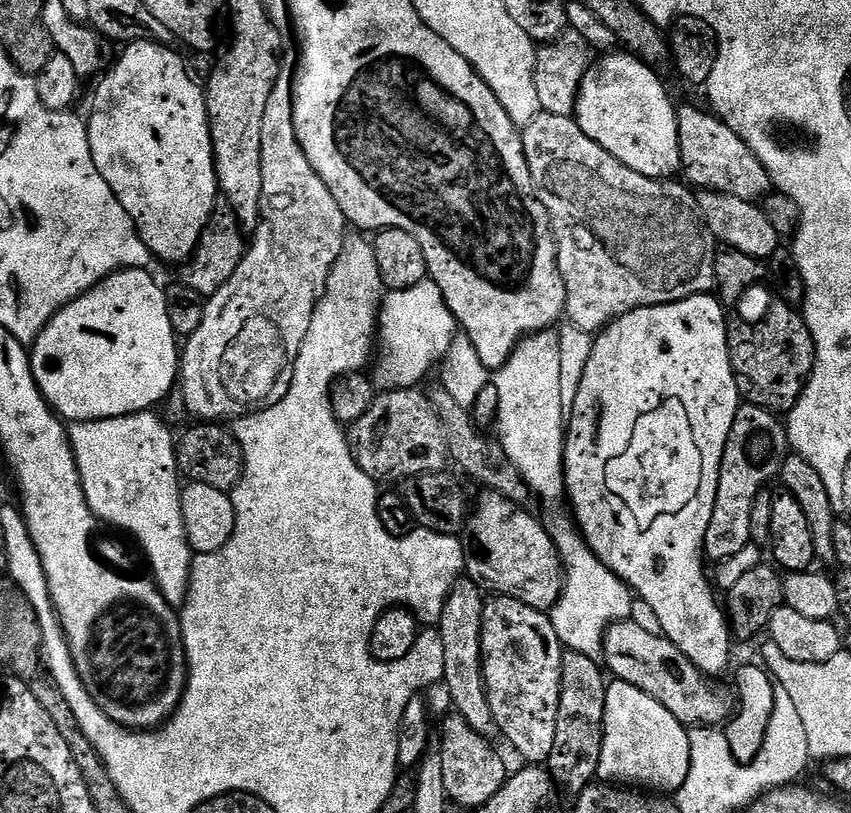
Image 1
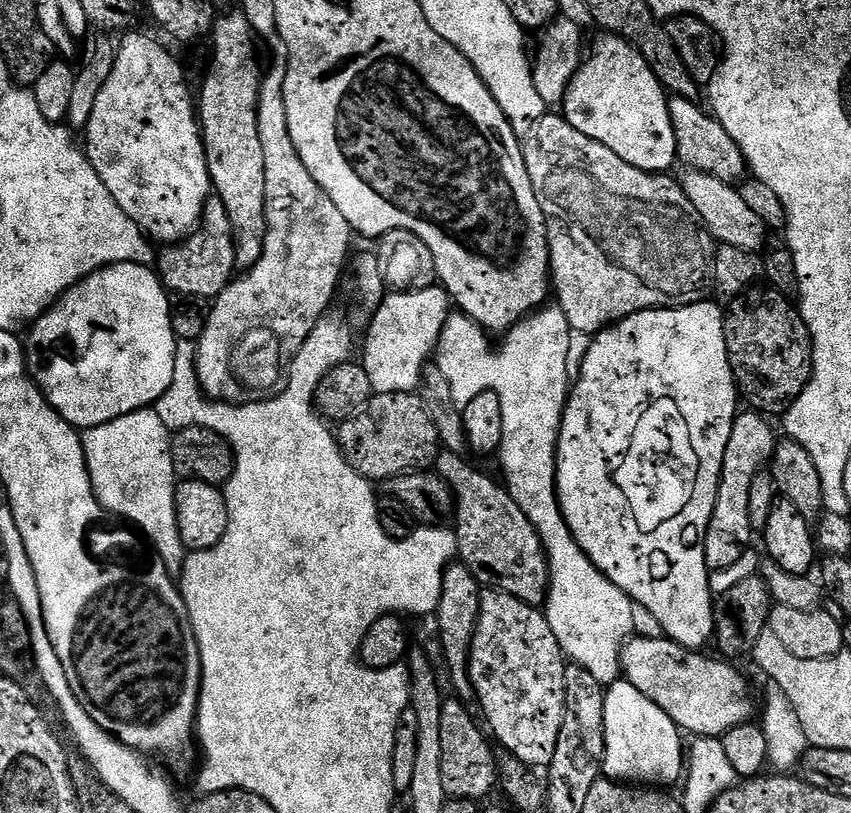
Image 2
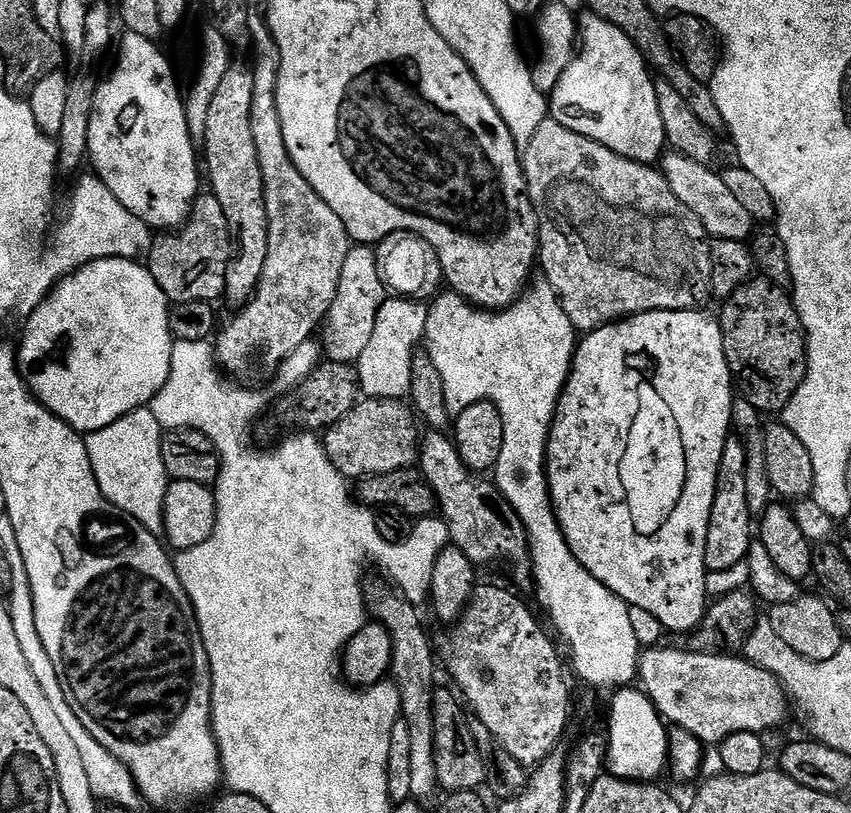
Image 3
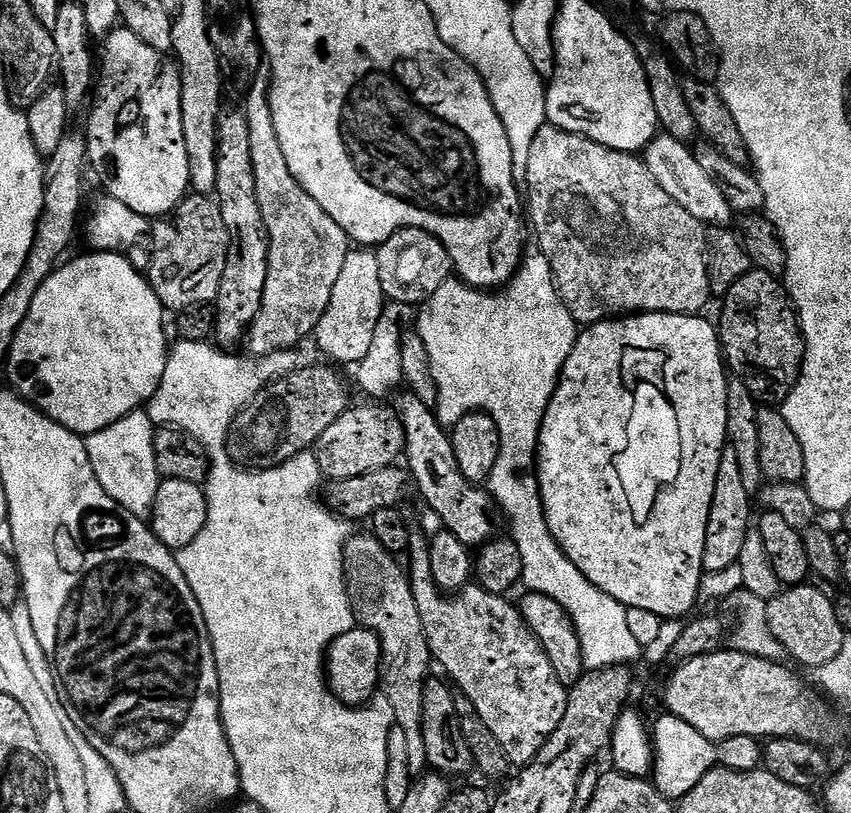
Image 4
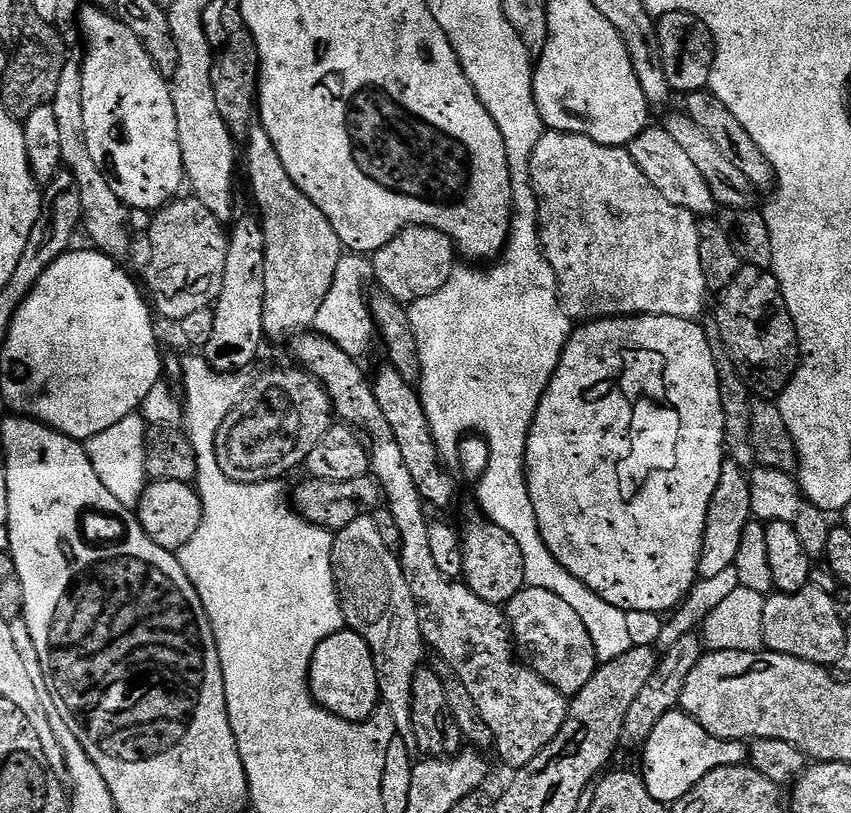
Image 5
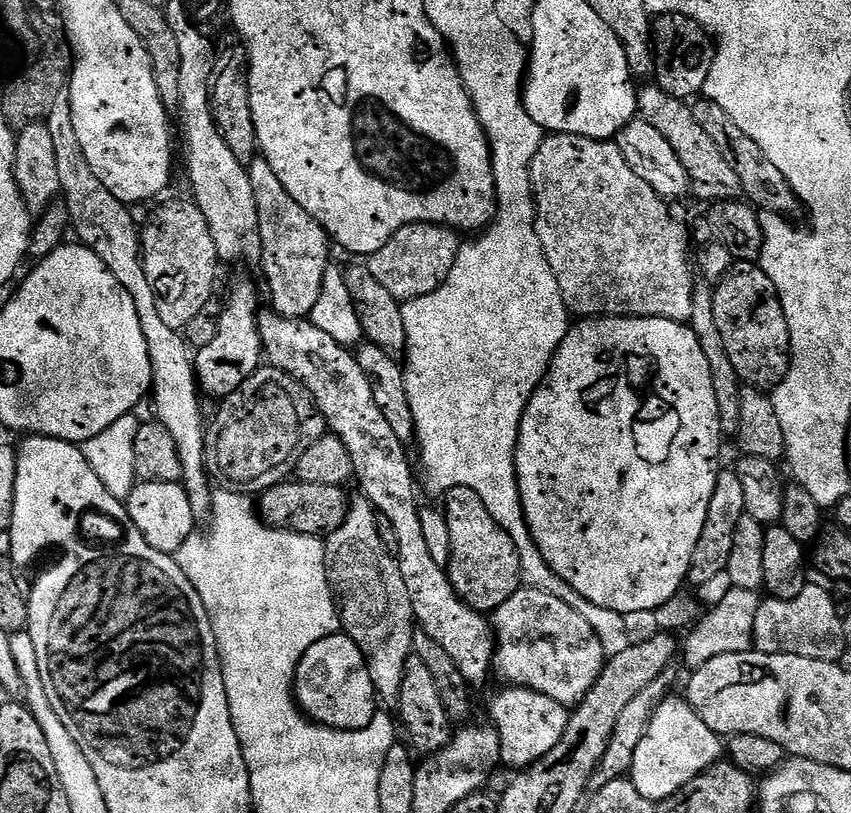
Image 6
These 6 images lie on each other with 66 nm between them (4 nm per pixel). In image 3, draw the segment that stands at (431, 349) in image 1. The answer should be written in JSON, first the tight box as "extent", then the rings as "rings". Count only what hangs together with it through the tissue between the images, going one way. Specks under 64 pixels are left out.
{"extent":[354,298,428,400],"rings":[[[388,298],[381,305],[370,346],[354,367],[360,379],[359,391],[369,400],[404,400],[410,390],[412,359],[421,347],[428,321],[428,308],[421,301]]]}

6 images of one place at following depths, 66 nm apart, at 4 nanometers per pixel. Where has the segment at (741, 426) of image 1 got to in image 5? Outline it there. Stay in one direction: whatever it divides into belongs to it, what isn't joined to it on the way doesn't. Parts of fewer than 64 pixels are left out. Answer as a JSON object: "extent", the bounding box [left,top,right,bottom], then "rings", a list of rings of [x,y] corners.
{"extent":[698,459,753,579],"rings":[[[725,459],[722,474],[718,474],[718,486],[714,486],[714,498],[710,498],[710,506],[706,514],[706,530],[700,543],[698,558],[699,579],[716,577],[722,570],[735,565],[738,558],[738,546],[742,542],[742,530],[753,519],[750,506],[749,473],[739,468],[732,459]]]}

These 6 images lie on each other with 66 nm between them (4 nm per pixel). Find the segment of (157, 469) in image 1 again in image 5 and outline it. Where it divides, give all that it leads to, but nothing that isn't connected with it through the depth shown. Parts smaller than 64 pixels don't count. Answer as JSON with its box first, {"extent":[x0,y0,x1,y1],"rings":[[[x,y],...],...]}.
{"extent":[86,414,149,509],"rings":[[[133,414],[122,418],[122,422],[114,422],[110,430],[102,430],[102,434],[94,434],[86,442],[90,466],[94,466],[94,474],[102,478],[102,486],[118,498],[126,507],[135,509],[139,504],[144,489],[148,487],[148,471],[146,470],[146,434],[149,425],[143,415]]]}

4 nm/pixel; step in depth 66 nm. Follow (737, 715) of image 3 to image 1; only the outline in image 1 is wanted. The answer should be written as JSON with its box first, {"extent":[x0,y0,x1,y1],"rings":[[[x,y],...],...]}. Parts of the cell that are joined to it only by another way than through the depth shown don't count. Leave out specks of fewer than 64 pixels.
{"extent":[602,618,734,726],"rings":[[[630,618],[608,628],[602,660],[615,679],[638,686],[638,690],[650,694],[650,698],[666,706],[666,710],[670,710],[682,725],[720,726],[724,719],[727,721],[733,715],[734,696],[731,691],[728,693],[720,682],[713,682],[699,672],[694,662],[690,662],[690,658],[686,658],[686,654],[682,654],[667,636],[649,634]]]}

